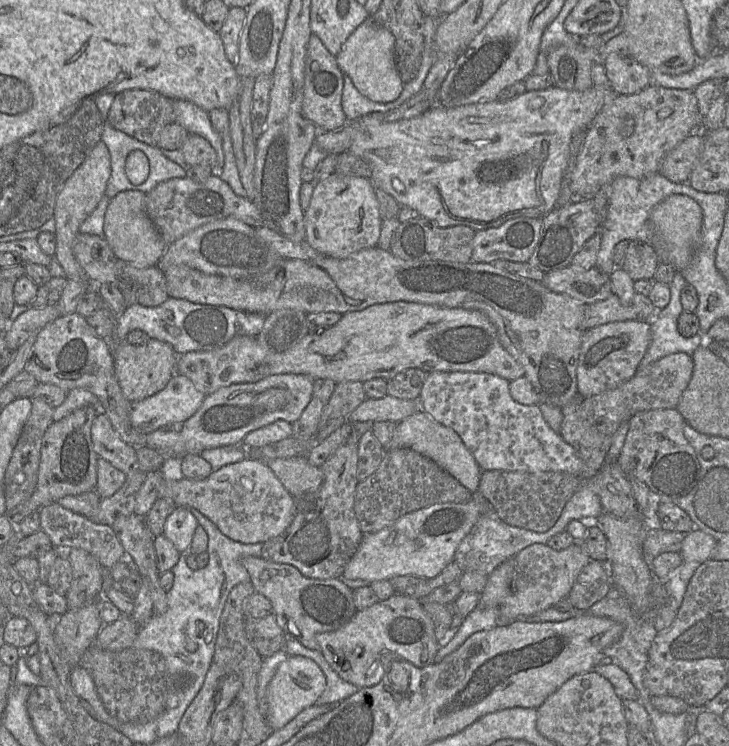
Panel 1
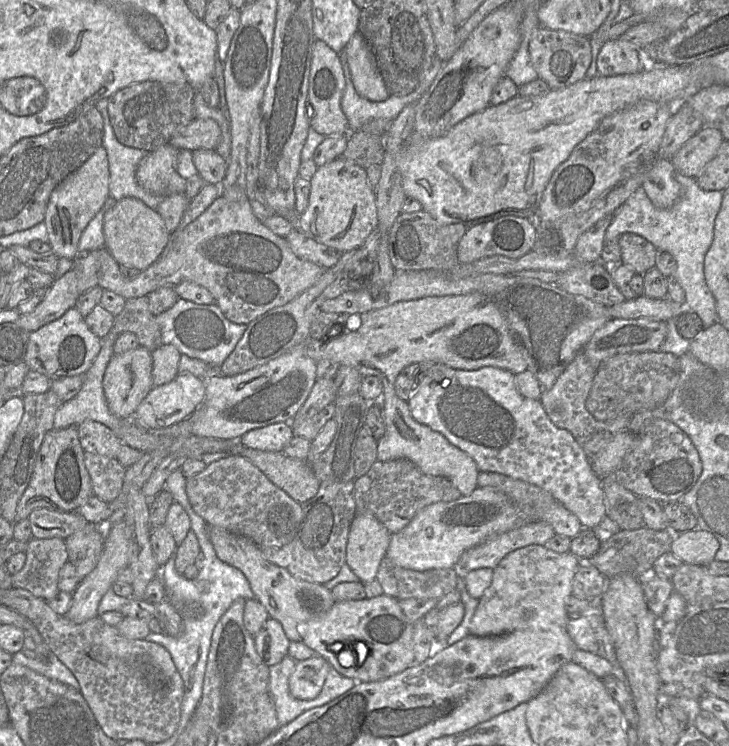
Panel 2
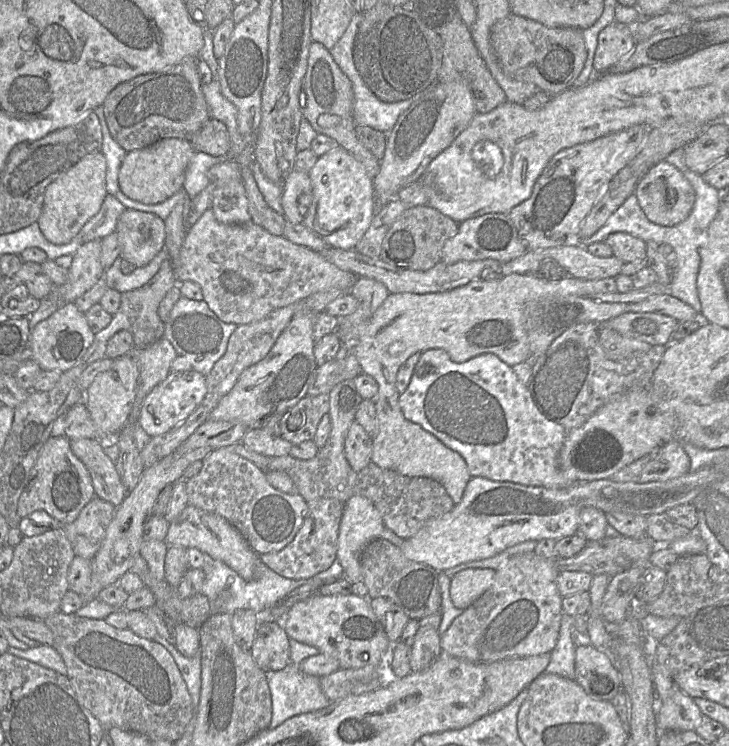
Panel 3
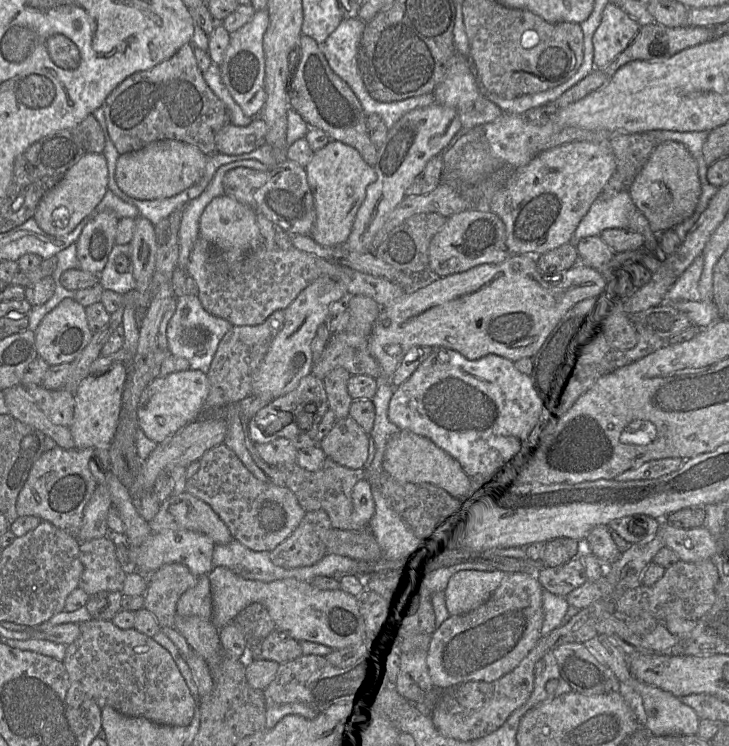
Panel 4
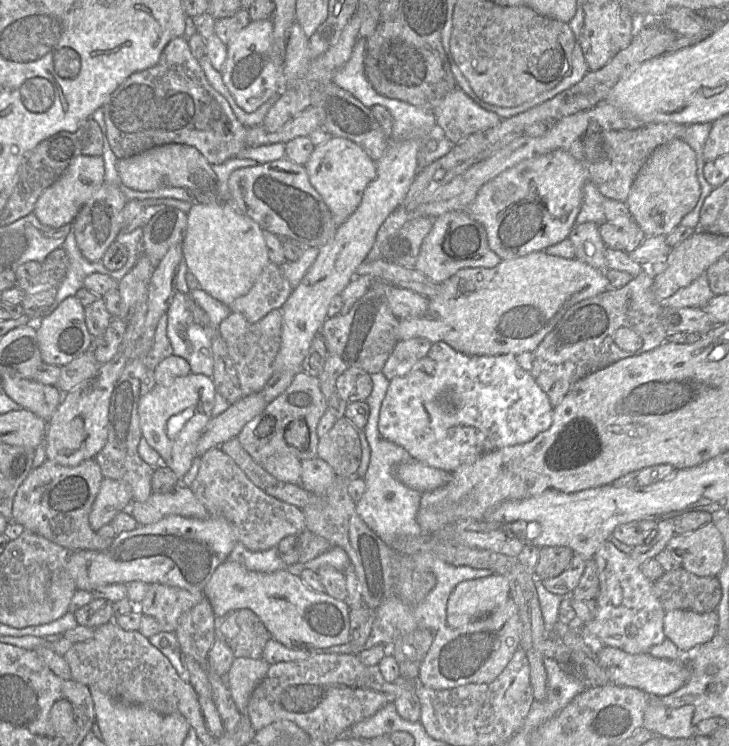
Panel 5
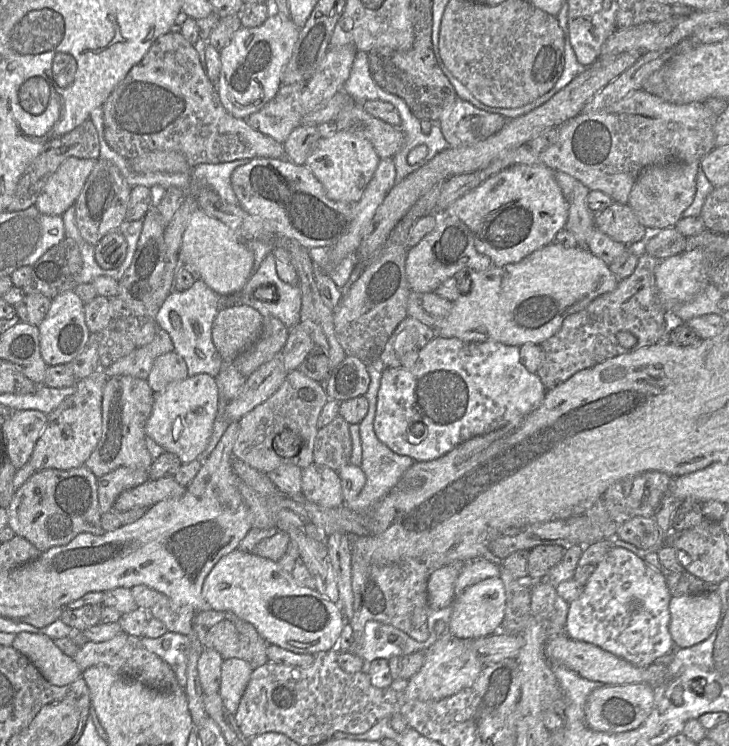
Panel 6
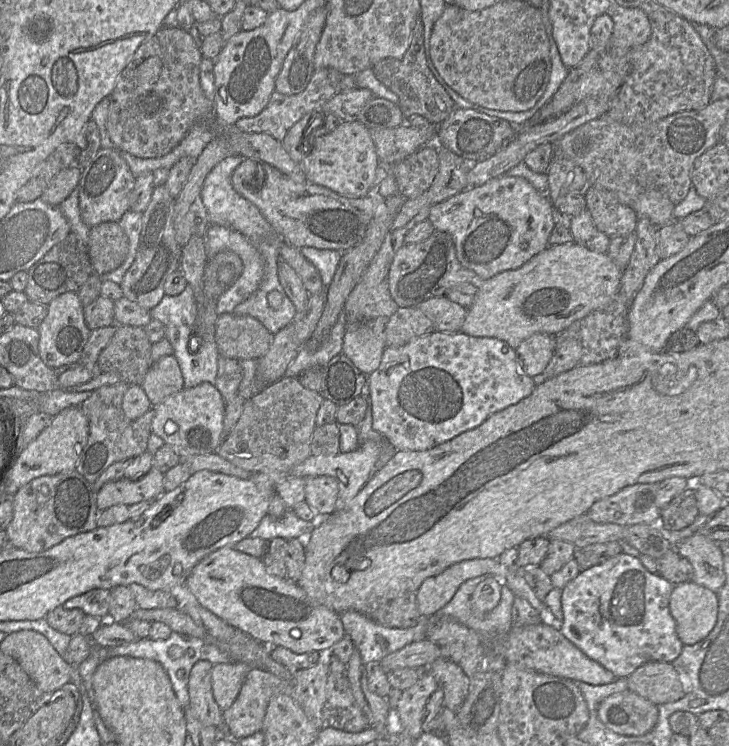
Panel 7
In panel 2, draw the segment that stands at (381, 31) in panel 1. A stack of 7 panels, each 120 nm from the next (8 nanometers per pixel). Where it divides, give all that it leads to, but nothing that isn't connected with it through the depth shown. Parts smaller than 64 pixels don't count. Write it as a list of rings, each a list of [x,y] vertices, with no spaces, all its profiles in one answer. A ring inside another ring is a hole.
[[[356,32],[342,51],[345,53],[354,87],[368,100],[379,102],[390,93],[378,69],[373,49],[360,32]]]

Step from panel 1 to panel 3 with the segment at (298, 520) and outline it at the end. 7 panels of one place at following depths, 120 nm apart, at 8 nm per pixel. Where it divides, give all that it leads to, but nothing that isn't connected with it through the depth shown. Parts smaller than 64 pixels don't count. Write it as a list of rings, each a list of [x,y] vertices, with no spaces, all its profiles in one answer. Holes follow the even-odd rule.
[[[333,498],[308,502],[303,523],[294,539],[279,551],[260,555],[261,562],[290,579],[309,579],[327,570],[337,559],[338,533],[344,505]]]

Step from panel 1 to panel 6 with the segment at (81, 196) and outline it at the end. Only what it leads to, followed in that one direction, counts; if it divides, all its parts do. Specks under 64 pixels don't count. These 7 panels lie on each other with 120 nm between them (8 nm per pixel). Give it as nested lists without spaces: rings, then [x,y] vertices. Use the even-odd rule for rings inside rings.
[[[69,157],[49,178],[35,206],[42,214],[62,216],[73,206],[96,165],[95,159]]]

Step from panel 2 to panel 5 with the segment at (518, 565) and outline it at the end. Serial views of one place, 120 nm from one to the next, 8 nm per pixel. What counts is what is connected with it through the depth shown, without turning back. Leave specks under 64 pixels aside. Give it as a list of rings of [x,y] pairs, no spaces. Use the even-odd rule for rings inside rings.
[[[510,597],[491,614],[462,627],[448,625],[434,633],[433,641],[421,661],[417,682],[434,690],[450,689],[466,684],[494,681],[520,648],[518,608]]]

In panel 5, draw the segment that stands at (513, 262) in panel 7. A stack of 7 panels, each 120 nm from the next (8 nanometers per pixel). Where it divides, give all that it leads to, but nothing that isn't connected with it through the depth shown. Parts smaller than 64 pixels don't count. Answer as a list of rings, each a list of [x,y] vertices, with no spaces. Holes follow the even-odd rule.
[[[559,149],[525,159],[485,183],[467,211],[486,229],[489,247],[502,259],[544,251],[563,241],[576,224],[588,173],[569,152]]]

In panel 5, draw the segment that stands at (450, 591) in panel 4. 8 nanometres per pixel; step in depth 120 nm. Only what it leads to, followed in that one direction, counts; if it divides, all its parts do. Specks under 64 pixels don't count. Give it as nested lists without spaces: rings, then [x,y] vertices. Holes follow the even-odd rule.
[[[494,573],[462,581],[448,598],[446,623],[453,628],[462,627],[496,611],[508,598],[509,583],[502,575]]]

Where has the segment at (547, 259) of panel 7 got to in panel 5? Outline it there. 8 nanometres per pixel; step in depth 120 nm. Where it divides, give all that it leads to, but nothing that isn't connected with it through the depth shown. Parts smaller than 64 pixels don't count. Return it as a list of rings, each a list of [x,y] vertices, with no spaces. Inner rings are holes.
[[[545,251],[502,260],[493,268],[462,268],[441,283],[439,292],[429,298],[425,314],[399,320],[397,339],[421,337],[431,343],[442,341],[467,355],[518,355],[526,351],[533,352],[569,308],[608,288],[610,286],[606,273],[577,258],[550,256]]]

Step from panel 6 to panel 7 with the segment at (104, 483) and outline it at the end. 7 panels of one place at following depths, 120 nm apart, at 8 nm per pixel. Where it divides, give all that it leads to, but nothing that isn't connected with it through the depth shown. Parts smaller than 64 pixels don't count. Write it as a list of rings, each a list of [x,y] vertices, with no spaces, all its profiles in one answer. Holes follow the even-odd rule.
[[[146,451],[136,457],[111,464],[93,483],[95,498],[101,487],[110,481],[120,479],[136,480],[152,469],[153,454]]]

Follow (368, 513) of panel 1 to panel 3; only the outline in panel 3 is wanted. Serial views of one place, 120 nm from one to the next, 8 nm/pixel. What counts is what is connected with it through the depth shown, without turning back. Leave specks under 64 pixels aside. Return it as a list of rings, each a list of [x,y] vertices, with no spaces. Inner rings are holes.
[[[371,462],[357,473],[354,494],[368,498],[379,511],[385,527],[403,539],[414,536],[428,521],[449,512],[455,505],[436,480],[402,475]]]

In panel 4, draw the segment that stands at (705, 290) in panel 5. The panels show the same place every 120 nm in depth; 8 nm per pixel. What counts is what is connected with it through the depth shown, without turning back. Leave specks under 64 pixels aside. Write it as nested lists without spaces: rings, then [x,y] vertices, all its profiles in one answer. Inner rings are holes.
[[[699,255],[666,294],[665,302],[700,301],[699,280],[704,266],[704,255]]]

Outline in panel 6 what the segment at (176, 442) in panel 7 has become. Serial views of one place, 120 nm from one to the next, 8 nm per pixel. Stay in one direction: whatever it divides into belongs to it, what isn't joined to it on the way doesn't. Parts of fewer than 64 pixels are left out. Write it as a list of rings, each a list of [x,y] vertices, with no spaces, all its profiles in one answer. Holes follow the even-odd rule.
[[[206,373],[188,376],[154,393],[152,411],[145,424],[146,436],[164,451],[175,454],[182,464],[202,458],[219,415],[219,389],[215,378]]]

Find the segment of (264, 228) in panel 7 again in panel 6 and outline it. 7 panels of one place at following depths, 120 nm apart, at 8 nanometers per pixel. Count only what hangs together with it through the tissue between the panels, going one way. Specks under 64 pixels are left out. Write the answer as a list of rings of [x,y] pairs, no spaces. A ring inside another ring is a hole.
[[[241,159],[219,164],[199,164],[191,171],[191,194],[196,197],[196,192],[201,187],[209,187],[214,190],[223,200],[232,205],[239,205],[239,201],[231,186],[232,172],[239,166],[247,164],[251,159]]]

